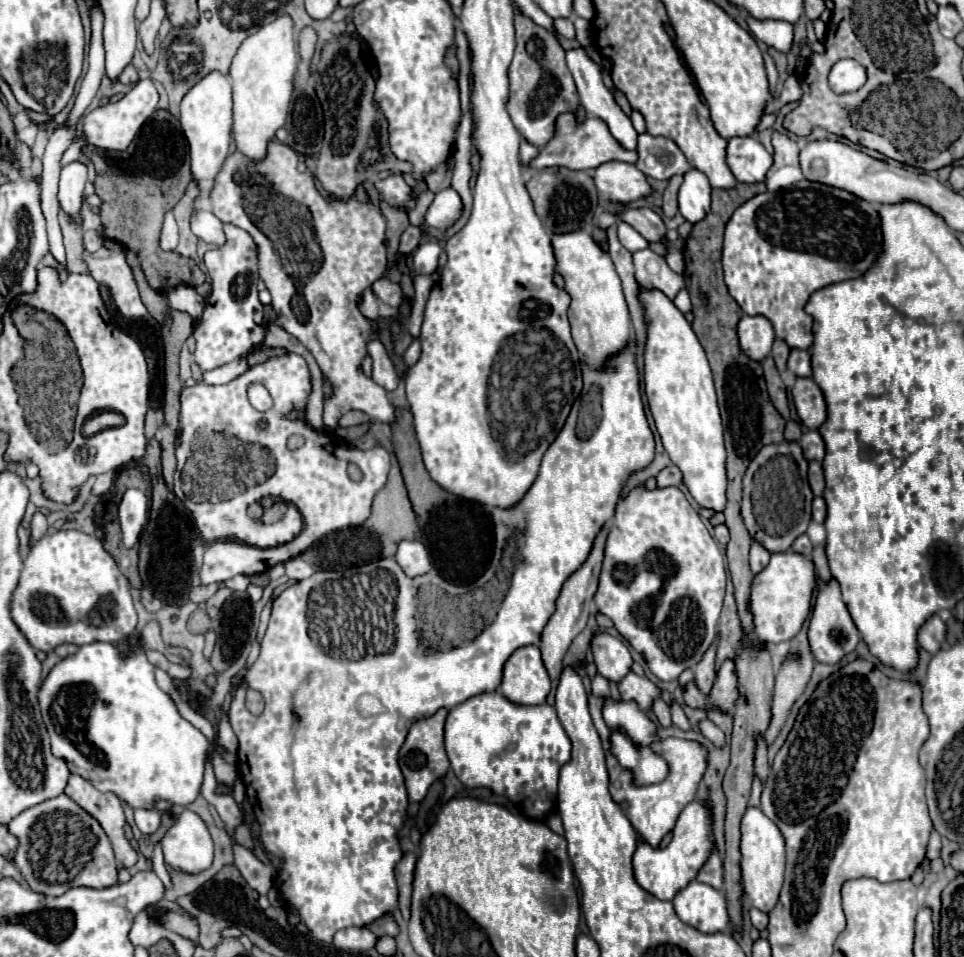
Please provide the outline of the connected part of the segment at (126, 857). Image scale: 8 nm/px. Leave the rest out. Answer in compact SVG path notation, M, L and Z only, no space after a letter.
M78 774L70 776L66 786L66 796L72 798L76 804L80 804L88 814L92 814L100 822L100 826L104 828L104 832L112 842L116 860L122 862L126 868L134 866L138 854L124 836L124 810L120 798L116 794L110 792L104 794L96 790L88 780L84 780Z

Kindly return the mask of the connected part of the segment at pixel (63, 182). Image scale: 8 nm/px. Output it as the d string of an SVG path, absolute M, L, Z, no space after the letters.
M76 160L62 166L58 202L64 208L64 212L70 214L76 222L80 222L80 206L86 180L88 180L88 166L84 162Z

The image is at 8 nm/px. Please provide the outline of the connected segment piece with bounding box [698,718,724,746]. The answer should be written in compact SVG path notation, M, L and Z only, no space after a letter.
M708 718L700 720L700 722L698 722L698 728L700 728L700 732L702 732L714 746L722 746L722 744L724 744L724 732L722 732L718 726L714 726Z

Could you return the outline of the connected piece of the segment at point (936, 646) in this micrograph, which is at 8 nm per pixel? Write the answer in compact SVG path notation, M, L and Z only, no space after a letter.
M932 614L922 626L920 626L920 632L918 632L918 644L928 650L930 654L936 654L944 642L944 636L946 636L946 626L944 622L940 620L938 614Z

